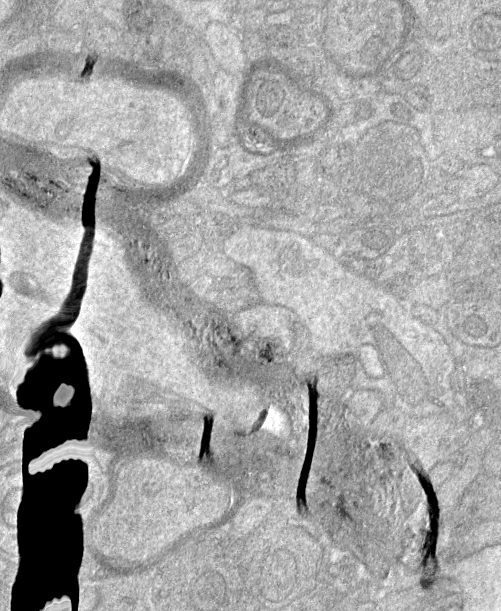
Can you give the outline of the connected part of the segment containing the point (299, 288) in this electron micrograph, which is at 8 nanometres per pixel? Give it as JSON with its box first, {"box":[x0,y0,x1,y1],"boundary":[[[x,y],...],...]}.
{"box":[220,224,457,417],"boundary":[[[237,224],[234,231],[222,242],[220,250],[239,267],[245,267],[251,270],[256,279],[256,287],[262,302],[284,306],[297,315],[298,321],[304,325],[309,332],[310,349],[322,356],[350,357],[354,360],[355,375],[352,379],[352,391],[377,391],[383,398],[385,408],[398,408],[409,417],[425,417],[453,407],[455,392],[452,386],[452,376],[456,369],[457,362],[449,345],[434,326],[430,326],[414,317],[410,312],[410,307],[412,305],[406,305],[399,301],[390,292],[387,285],[377,284],[365,275],[358,275],[348,270],[331,252],[314,243],[312,237],[307,237],[287,230],[274,229],[258,224]]]}

